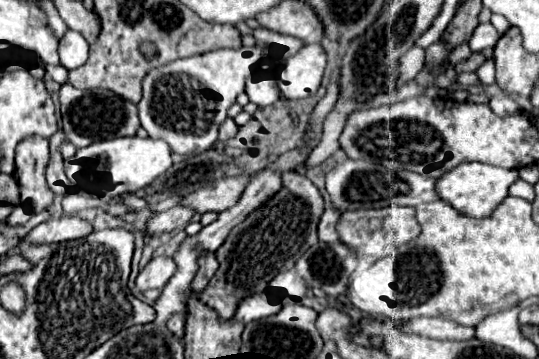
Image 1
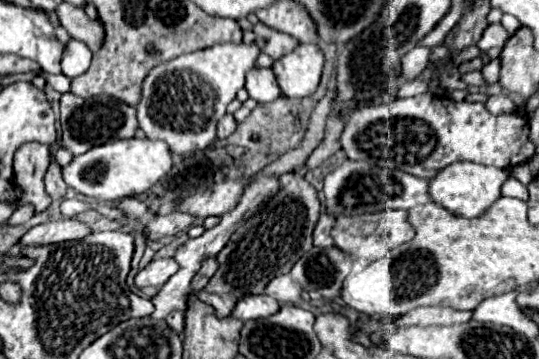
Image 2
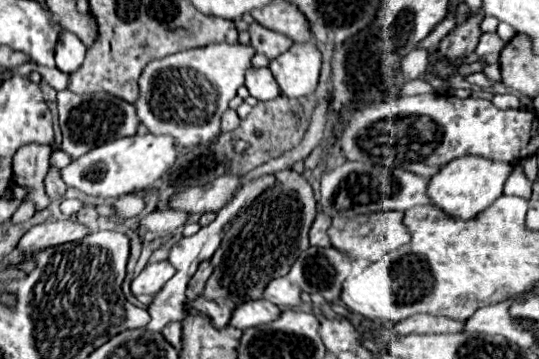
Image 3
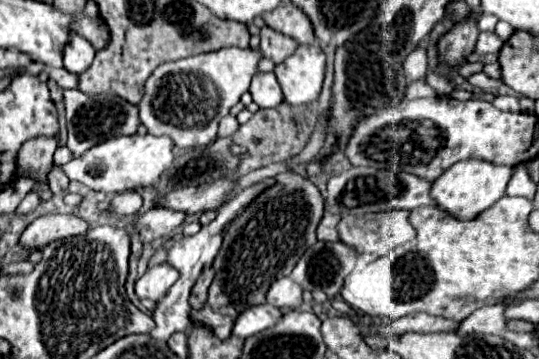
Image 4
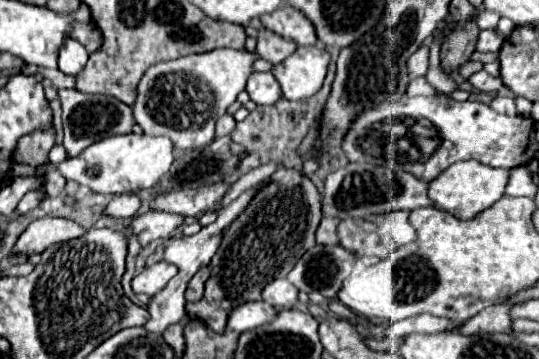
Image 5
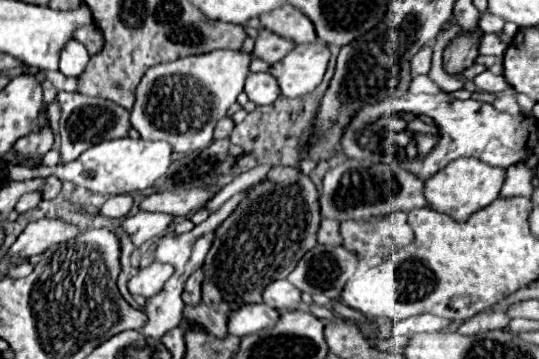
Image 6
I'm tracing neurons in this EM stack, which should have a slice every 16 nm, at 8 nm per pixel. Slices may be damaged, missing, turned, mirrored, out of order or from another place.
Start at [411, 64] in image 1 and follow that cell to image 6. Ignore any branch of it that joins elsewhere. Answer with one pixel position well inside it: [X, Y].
[420, 64]

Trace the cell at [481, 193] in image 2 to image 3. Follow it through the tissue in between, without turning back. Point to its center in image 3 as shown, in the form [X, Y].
[467, 187]

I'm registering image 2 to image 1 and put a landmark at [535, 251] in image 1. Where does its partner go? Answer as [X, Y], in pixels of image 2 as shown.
[532, 247]

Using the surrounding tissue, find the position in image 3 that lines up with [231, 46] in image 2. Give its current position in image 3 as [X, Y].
[226, 46]

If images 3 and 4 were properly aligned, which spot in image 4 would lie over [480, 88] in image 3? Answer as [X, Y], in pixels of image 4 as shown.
[481, 89]

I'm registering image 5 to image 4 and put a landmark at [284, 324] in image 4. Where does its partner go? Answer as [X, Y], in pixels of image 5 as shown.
[279, 322]

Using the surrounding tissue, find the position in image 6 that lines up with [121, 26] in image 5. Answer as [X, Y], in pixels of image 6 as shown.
[122, 27]

